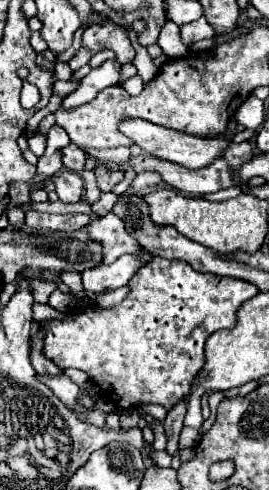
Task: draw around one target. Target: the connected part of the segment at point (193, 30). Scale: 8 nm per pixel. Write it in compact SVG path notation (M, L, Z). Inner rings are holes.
M204 16L198 18L198 20L194 20L194 22L190 22L190 24L180 26L180 34L182 34L182 42L186 46L190 46L192 42L198 42L198 40L204 40L204 38L214 38L216 36L214 28L208 24L208 20L204 20Z

